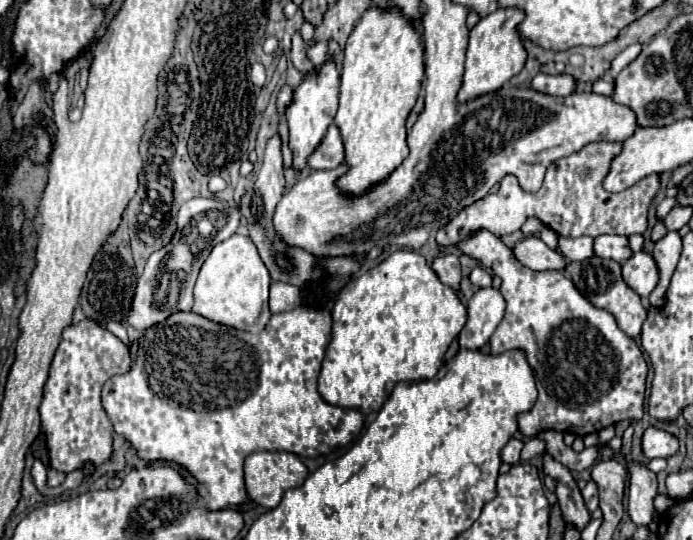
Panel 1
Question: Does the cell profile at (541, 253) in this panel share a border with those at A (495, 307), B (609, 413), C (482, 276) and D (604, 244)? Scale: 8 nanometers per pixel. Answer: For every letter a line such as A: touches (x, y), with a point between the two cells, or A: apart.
A: apart
B: touches (530, 268)
C: apart
D: apart

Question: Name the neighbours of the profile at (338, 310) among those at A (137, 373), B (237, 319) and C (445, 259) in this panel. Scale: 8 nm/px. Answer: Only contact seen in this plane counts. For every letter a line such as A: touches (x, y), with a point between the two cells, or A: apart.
A: touches (319, 375)
B: apart
C: touches (445, 283)

